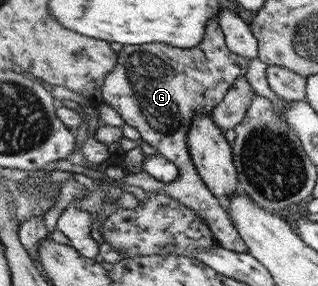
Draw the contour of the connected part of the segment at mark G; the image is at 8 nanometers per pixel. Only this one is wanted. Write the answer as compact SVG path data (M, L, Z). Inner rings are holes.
M218 19L208 21L206 35L198 47L192 49L182 49L173 47L168 43L150 43L143 45L124 45L118 54L118 64L114 71L104 79L102 88L103 103L111 106L121 117L124 123L135 127L141 134L142 140L154 147L159 154L178 166L178 179L171 184L157 181L145 171L140 173L128 173L127 184L139 187L145 192L167 193L171 199L189 206L195 210L208 223L215 239L219 241L219 246L235 251L237 253L248 253L249 246L243 241L241 234L230 218L223 203L211 193L206 182L202 180L198 168L194 165L190 156L189 129L193 124L194 115L197 112L211 114L213 109L221 103L226 93L237 83L238 77L245 76L249 67L249 59L239 56L226 45L225 34Z

